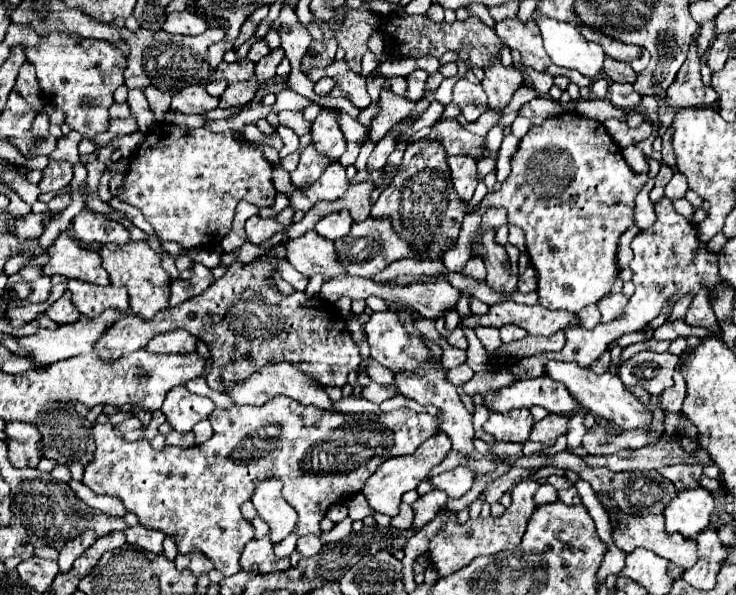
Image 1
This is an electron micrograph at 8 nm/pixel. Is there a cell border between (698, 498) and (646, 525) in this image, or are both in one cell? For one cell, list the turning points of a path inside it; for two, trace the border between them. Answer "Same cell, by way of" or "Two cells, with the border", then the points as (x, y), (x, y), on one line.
Two cells, with the border (661, 515), (664, 517), (665, 529), (668, 531), (669, 535), (680, 533), (683, 534), (686, 538), (695, 539)

